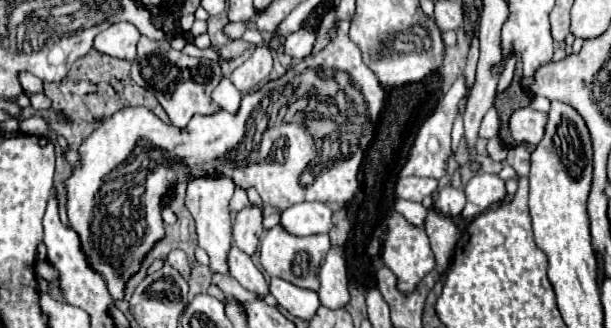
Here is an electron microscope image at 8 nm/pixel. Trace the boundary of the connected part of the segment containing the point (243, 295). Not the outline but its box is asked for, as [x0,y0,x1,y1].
[211,274,258,302]

